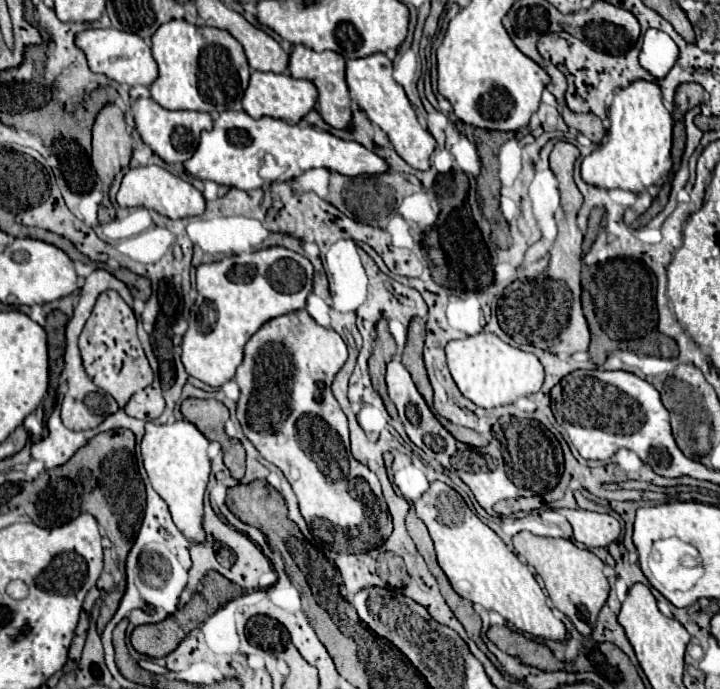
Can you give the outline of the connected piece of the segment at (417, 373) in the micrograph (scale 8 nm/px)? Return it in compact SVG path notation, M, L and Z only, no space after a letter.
M412 318L410 328L408 328L408 340L406 348L402 352L402 364L406 370L410 370L410 376L414 378L414 384L418 386L418 392L424 396L426 404L432 404L432 388L426 376L426 368L422 362L422 346L424 346L424 320L422 318Z

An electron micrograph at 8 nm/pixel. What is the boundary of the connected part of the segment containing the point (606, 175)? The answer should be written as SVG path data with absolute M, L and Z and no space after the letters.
M638 80L614 94L608 120L608 140L582 160L580 174L586 184L606 190L620 188L640 194L648 186L654 186L664 174L668 174L672 168L672 116L664 108L660 88L654 82Z

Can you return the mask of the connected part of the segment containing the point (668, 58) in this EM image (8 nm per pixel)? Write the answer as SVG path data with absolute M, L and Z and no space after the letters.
M650 28L644 34L644 46L640 52L640 64L654 76L666 76L668 70L674 66L678 56L678 46L670 36L662 30Z

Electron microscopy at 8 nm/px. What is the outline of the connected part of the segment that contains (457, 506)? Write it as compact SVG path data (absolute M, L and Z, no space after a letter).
M432 482L424 496L414 502L414 508L434 540L440 568L462 598L498 612L506 622L516 626L516 630L532 634L534 638L554 640L560 644L568 642L564 622L546 606L546 596L530 568L516 558L492 528L476 518L456 490L444 482Z

